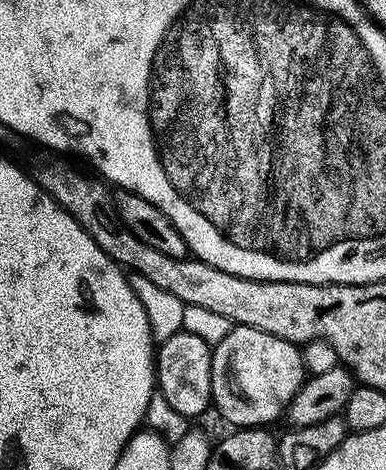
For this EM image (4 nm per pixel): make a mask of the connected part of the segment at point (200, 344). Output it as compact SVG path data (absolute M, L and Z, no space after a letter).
M183 328L172 335L170 339L164 339L156 350L154 360L154 373L156 375L156 390L172 409L183 415L183 417L194 420L197 414L202 414L212 406L210 393L212 392L212 353L211 343L206 343L198 334L189 334L189 329Z

